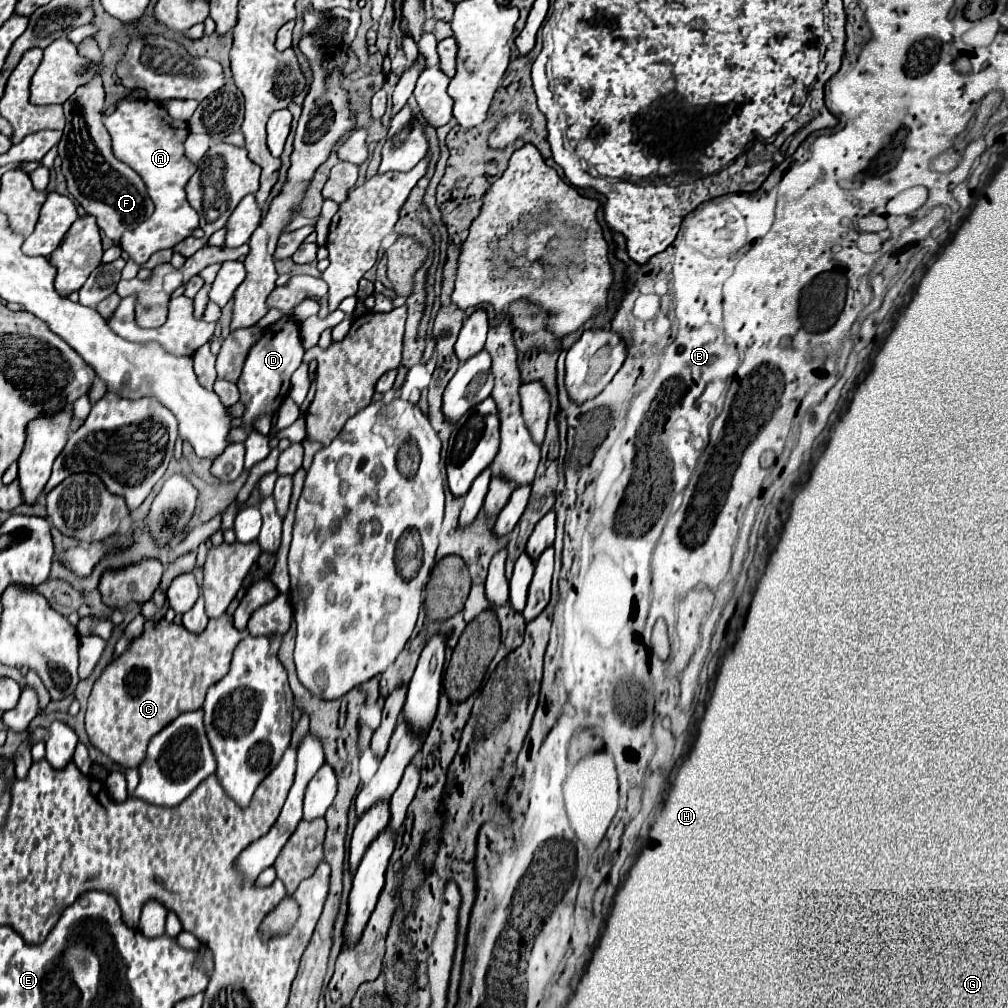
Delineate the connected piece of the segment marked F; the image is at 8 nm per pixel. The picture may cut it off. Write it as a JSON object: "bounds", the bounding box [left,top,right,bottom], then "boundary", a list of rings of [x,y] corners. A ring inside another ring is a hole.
{"bounds":[58,73,154,241],"boundary":[[[96,73],[84,87],[78,87],[72,97],[64,103],[66,127],[62,141],[58,143],[58,153],[62,157],[62,173],[68,183],[70,195],[86,209],[88,215],[98,219],[98,227],[114,241],[122,237],[124,231],[140,225],[154,211],[154,203],[146,193],[144,181],[132,167],[120,163],[112,157],[112,139],[104,127],[104,87],[102,77]]]}

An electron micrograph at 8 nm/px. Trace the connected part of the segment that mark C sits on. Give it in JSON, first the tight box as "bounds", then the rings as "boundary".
{"bounds":[86,615,246,767],"boundary":[[[228,615],[210,619],[200,635],[192,635],[184,625],[168,623],[166,617],[146,619],[142,635],[102,669],[92,687],[86,709],[90,743],[114,763],[138,767],[152,735],[176,715],[202,707],[206,689],[228,673],[232,651],[244,637],[246,631],[234,629]]]}

